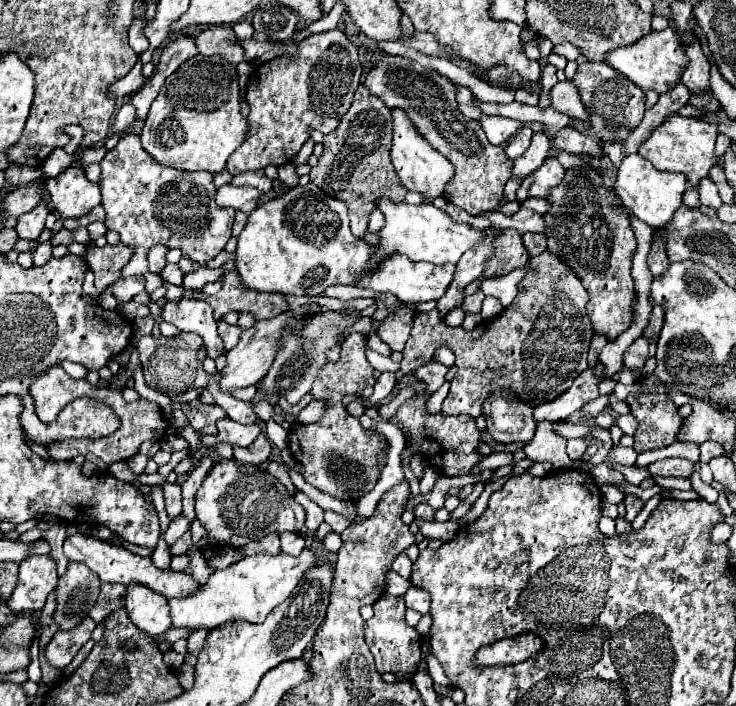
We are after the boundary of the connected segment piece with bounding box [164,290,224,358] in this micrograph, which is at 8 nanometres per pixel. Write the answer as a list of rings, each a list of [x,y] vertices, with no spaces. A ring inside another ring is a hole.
[[[186,290],[178,304],[164,306],[164,320],[180,330],[196,332],[204,338],[204,346],[210,358],[218,358],[224,352],[222,338],[218,336],[218,322],[212,316],[212,308],[200,294]]]

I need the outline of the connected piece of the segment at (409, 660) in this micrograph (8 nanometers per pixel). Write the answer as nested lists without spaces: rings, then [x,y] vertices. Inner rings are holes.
[[[384,594],[378,602],[374,602],[374,616],[364,626],[366,644],[368,644],[370,652],[374,654],[378,672],[382,672],[382,674],[384,672],[394,672],[398,676],[408,674],[414,670],[414,664],[422,658],[422,650],[420,650],[422,638],[414,628],[406,626],[404,612],[406,612],[404,598]]]

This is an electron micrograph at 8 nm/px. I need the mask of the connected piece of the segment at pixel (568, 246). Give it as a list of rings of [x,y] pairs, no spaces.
[[[580,166],[580,168],[566,170],[564,180],[550,190],[546,200],[550,204],[550,210],[542,214],[542,218],[546,224],[544,236],[548,242],[548,250],[554,256],[558,256],[564,264],[570,264],[570,270],[574,270],[574,274],[582,280],[586,292],[590,294],[586,310],[592,328],[604,334],[608,340],[614,340],[632,324],[630,302],[634,298],[634,280],[630,276],[630,268],[632,268],[632,256],[636,254],[636,236],[630,226],[630,216],[624,210],[622,202],[618,200],[616,192],[604,186],[602,172],[594,166]]]

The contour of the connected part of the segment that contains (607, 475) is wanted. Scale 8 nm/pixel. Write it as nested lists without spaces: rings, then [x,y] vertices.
[[[606,464],[596,466],[596,468],[592,470],[592,474],[594,474],[594,478],[596,478],[598,484],[612,484],[612,486],[618,486],[620,490],[624,490],[626,484],[628,484],[622,472],[618,472],[618,470],[614,470],[614,468],[608,468]]]

